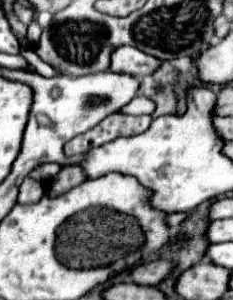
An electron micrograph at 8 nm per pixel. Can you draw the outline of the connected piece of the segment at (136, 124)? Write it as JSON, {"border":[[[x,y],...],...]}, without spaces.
{"border":[[[113,113],[111,117],[105,117],[99,125],[95,125],[93,129],[89,129],[87,133],[81,133],[79,137],[71,139],[65,145],[65,155],[75,155],[75,153],[83,153],[89,151],[93,147],[105,145],[117,137],[131,137],[131,135],[139,135],[143,131],[149,129],[151,125],[151,115],[141,115],[141,117],[133,117],[133,115],[123,115],[123,113]]]}

